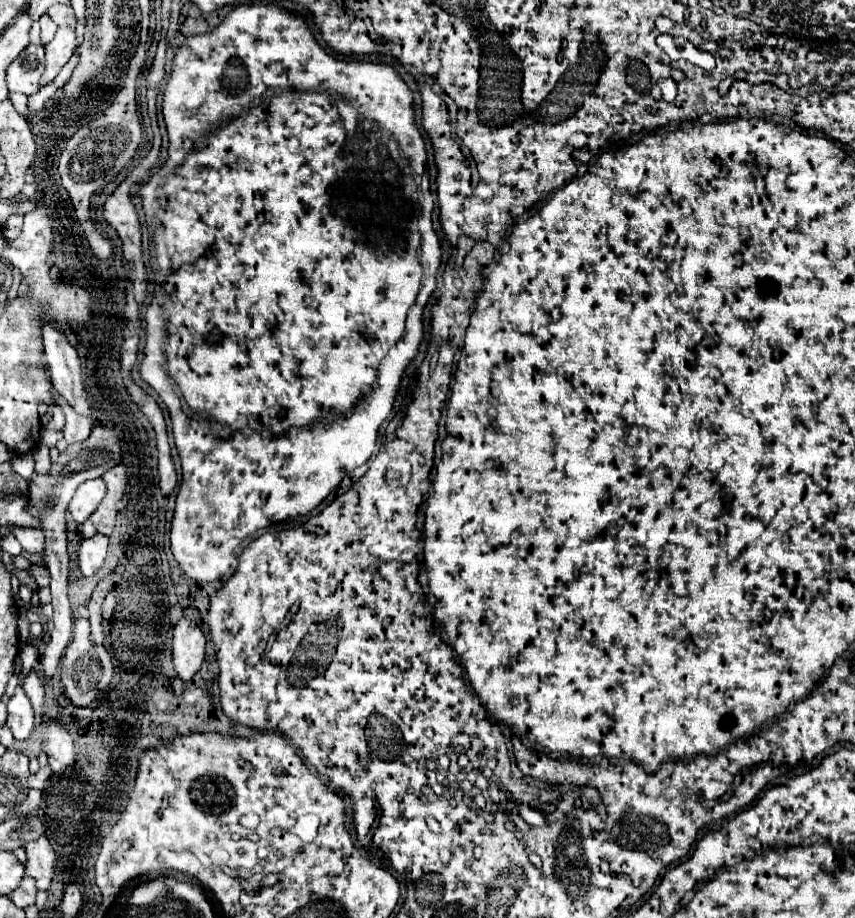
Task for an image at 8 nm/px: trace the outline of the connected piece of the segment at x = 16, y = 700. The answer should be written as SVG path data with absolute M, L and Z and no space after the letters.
M22 686L16 688L16 694L8 702L6 728L12 732L14 740L26 740L34 728L34 710Z

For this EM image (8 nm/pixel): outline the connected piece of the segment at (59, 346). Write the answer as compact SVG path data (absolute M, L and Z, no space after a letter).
M54 324L42 326L44 336L44 356L50 366L50 378L56 392L76 410L82 414L90 414L86 390L82 384L82 370L76 350L70 342L60 334Z

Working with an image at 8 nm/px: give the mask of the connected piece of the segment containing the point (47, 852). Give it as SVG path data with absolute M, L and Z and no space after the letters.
M40 836L38 840L28 842L24 850L26 850L26 862L24 862L26 876L36 880L38 890L48 890L50 880L54 876L54 860L56 860L56 854L48 838Z

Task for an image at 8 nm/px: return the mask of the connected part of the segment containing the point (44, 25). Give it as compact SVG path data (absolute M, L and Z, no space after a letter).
M42 16L38 22L40 22L40 28L42 28L40 30L40 42L42 42L42 46L46 46L54 38L54 32L56 32L58 26L48 16Z

